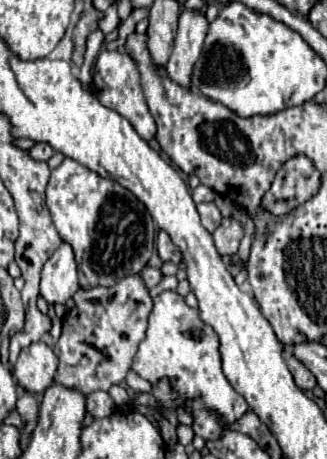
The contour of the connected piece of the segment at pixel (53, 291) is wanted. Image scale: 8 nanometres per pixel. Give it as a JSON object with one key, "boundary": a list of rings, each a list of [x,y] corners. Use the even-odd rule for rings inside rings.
{"boundary":[[[62,243],[42,269],[40,295],[48,305],[64,305],[78,291],[78,271],[72,247]]]}

